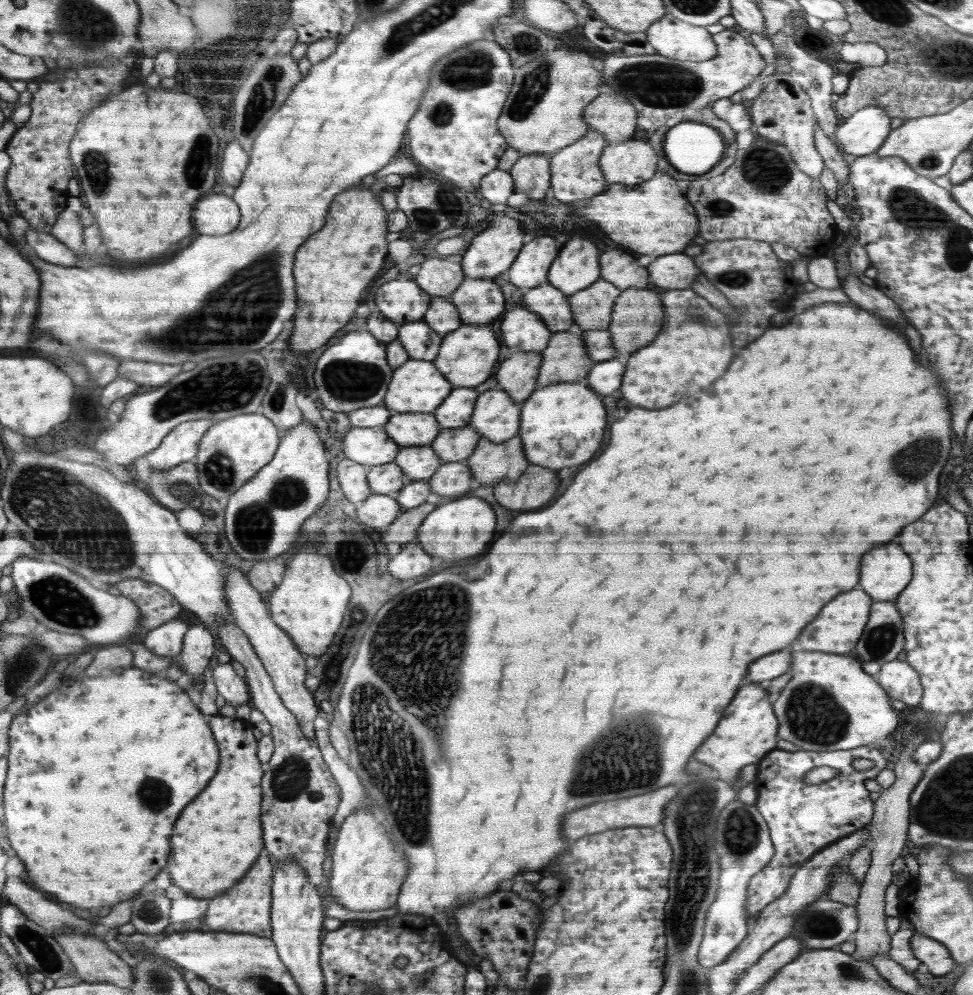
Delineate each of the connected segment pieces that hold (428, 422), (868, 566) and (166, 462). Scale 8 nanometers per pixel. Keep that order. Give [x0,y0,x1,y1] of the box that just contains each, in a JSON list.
[[383,413,441,448],[860,544,913,601],[143,418,215,471]]

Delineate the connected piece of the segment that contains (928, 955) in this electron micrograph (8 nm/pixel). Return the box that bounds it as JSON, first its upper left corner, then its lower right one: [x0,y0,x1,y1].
[910,933,956,976]

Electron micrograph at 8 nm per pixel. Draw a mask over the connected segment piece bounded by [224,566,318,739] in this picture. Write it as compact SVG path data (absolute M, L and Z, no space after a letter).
M235 567L227 568L227 584L225 584L224 600L228 604L228 612L232 616L236 626L238 626L251 641L255 653L262 660L263 667L271 675L271 681L275 685L275 690L279 693L283 705L287 707L299 721L304 736L314 739L314 714L318 714L318 706L312 700L312 694L304 688L304 676L306 676L306 666L304 658L298 652L298 648L292 644L293 639L283 628L275 624L275 620L270 618L266 604L260 598L260 592L251 585L248 578Z

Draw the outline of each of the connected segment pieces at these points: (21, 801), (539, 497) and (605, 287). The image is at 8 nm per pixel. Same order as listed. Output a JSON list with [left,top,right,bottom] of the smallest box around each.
[[2,667,219,908],[494,464,560,510],[568,278,621,331]]

